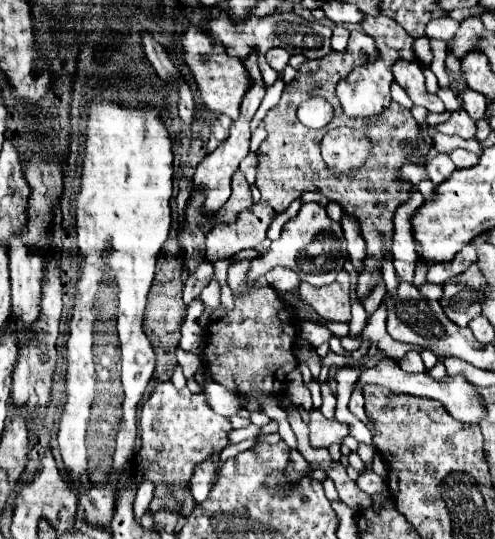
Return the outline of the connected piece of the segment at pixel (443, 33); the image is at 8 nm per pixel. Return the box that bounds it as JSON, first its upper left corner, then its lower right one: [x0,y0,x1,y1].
[425,18,459,42]

